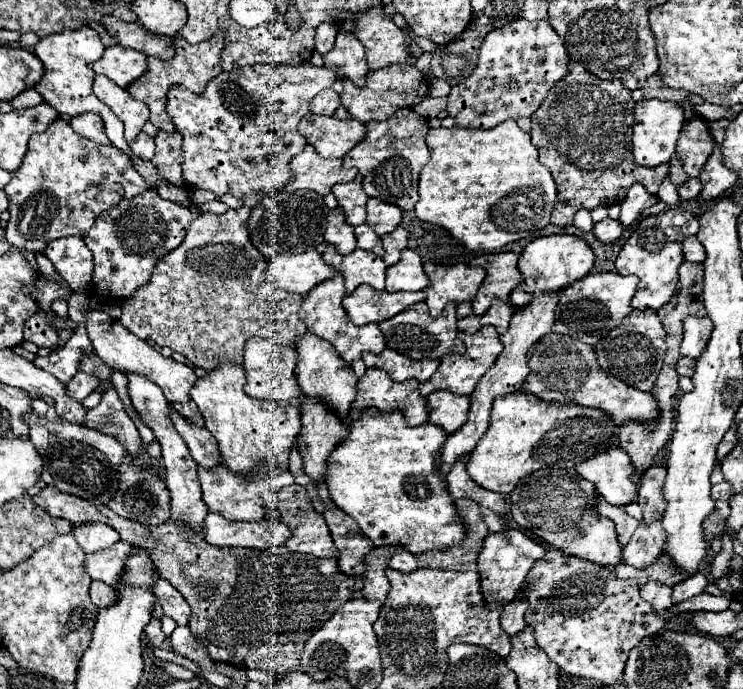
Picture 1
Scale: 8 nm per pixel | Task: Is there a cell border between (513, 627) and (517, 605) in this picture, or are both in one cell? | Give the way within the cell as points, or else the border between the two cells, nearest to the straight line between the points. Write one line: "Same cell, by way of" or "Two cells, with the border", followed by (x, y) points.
Same cell, by way of (517, 616)

